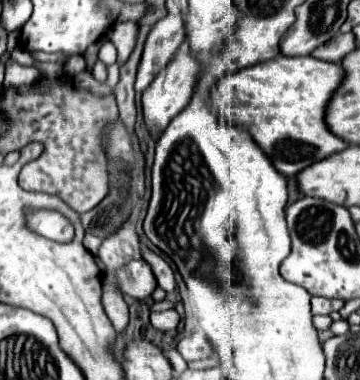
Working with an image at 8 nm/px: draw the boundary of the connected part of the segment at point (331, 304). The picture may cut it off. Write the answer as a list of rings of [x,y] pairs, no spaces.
[[[312,297],[312,313],[320,315],[330,315],[332,311],[340,311],[344,301],[338,299],[324,299],[324,297]]]

